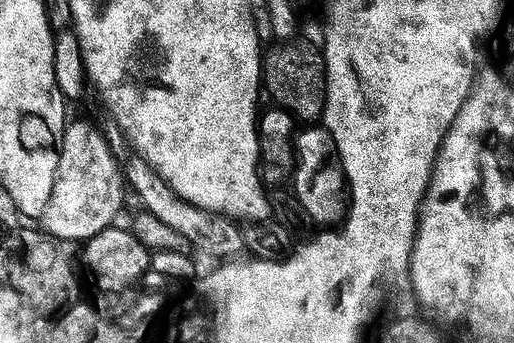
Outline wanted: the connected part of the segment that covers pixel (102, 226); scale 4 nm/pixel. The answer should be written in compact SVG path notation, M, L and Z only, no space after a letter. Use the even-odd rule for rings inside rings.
M78 119L75 123L73 120L62 138L56 185L52 189L52 201L48 201L48 209L42 214L41 226L49 235L85 244L86 240L112 227L116 213L127 206L126 195L128 182L123 164L118 164L101 129L86 119Z

